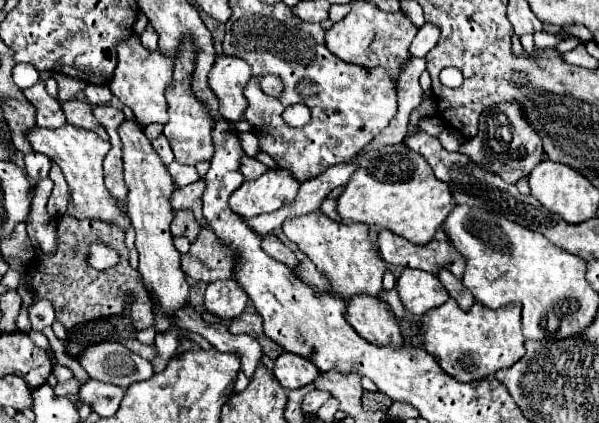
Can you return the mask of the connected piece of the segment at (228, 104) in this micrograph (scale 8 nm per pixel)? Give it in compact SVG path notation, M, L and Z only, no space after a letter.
M218 54L214 70L208 76L210 88L220 100L220 112L230 122L240 122L242 112L246 110L244 88L252 76L250 66L242 58Z

